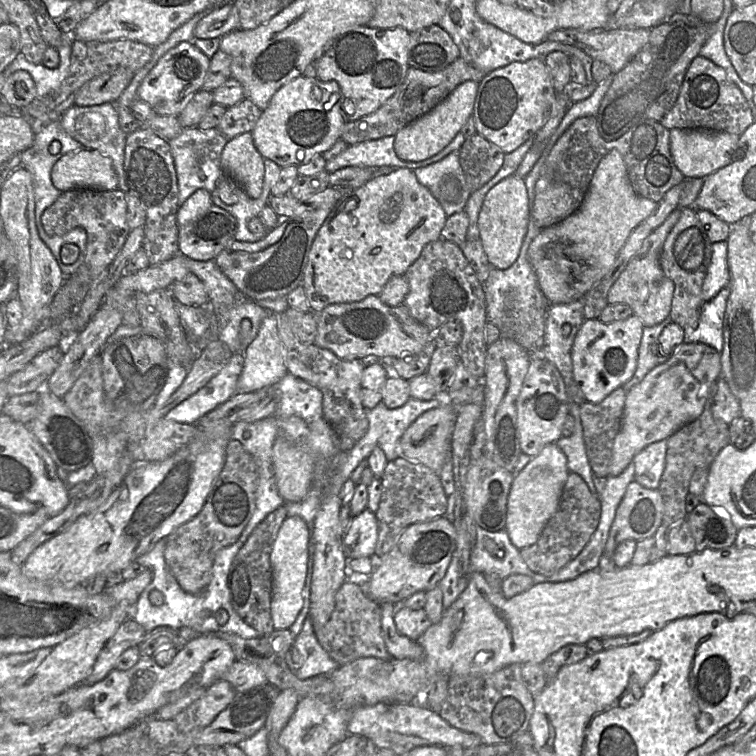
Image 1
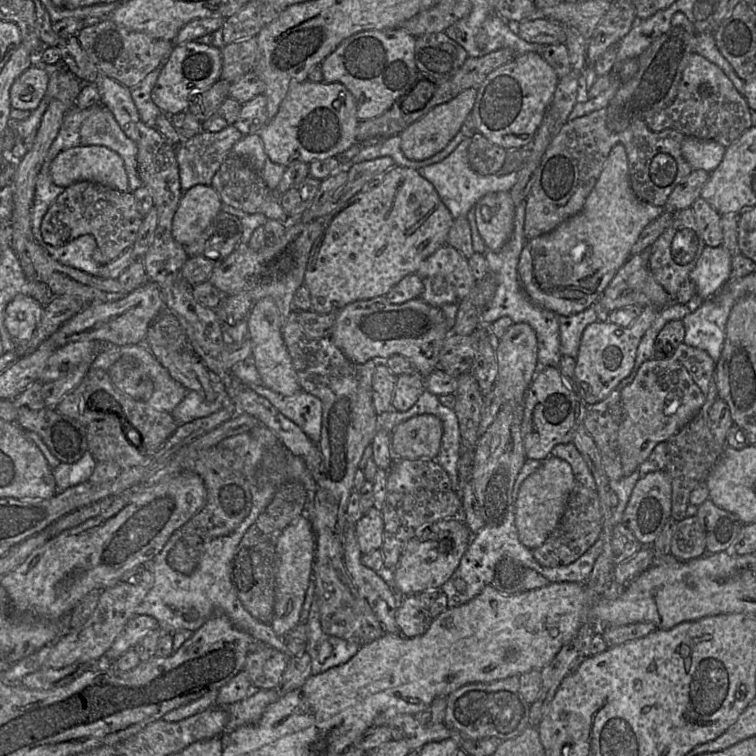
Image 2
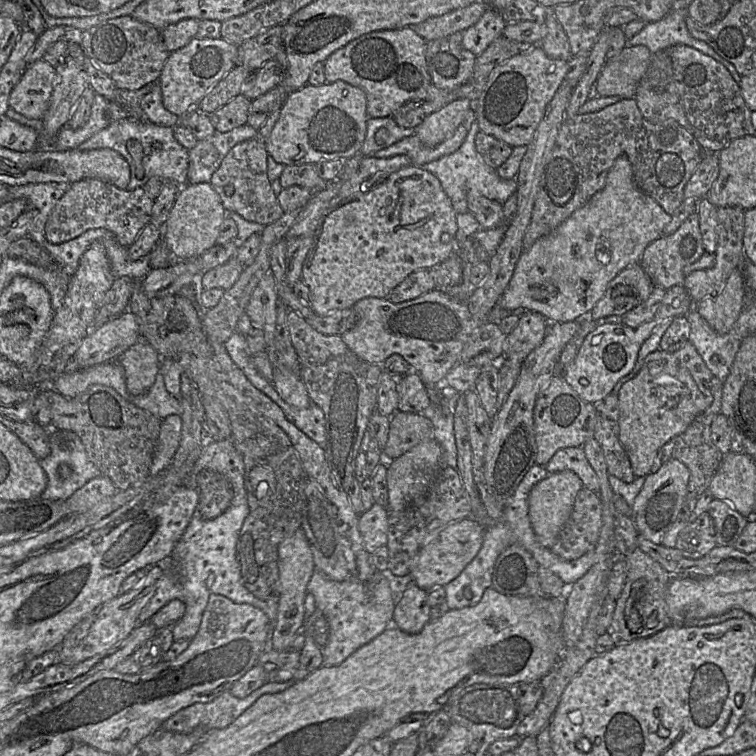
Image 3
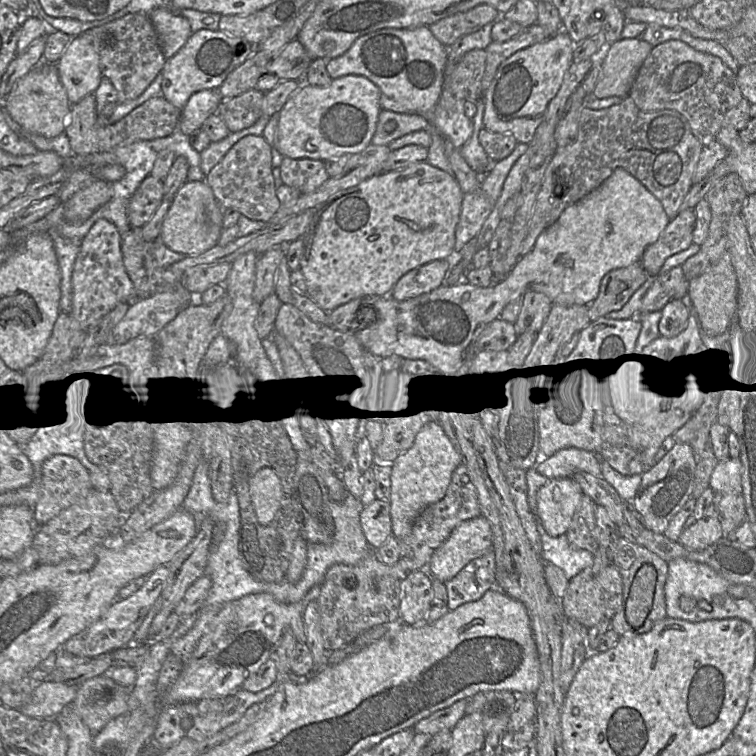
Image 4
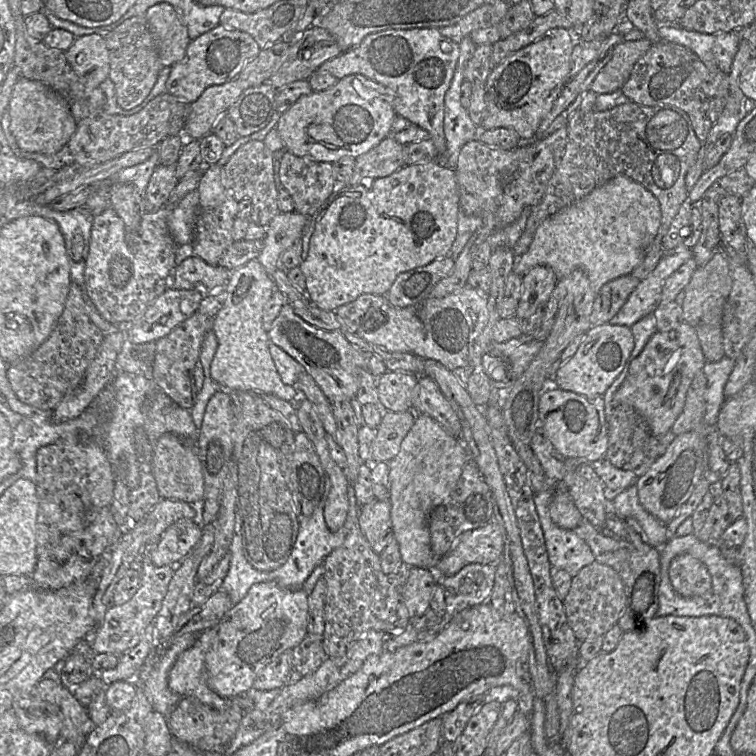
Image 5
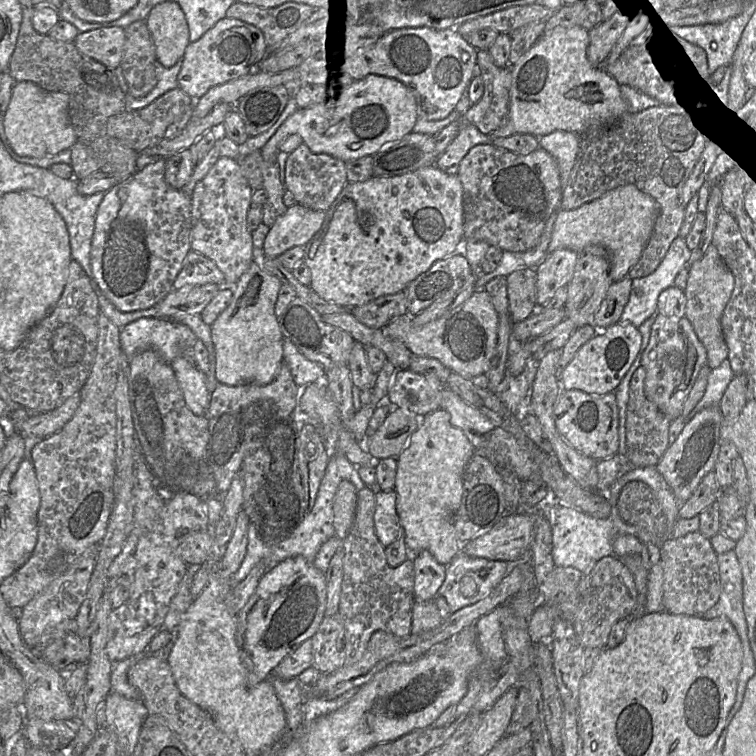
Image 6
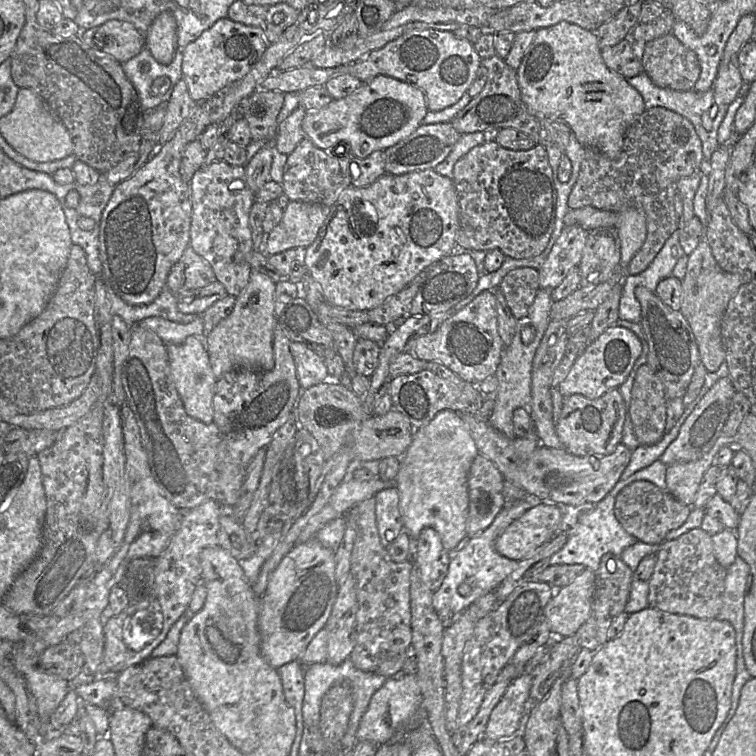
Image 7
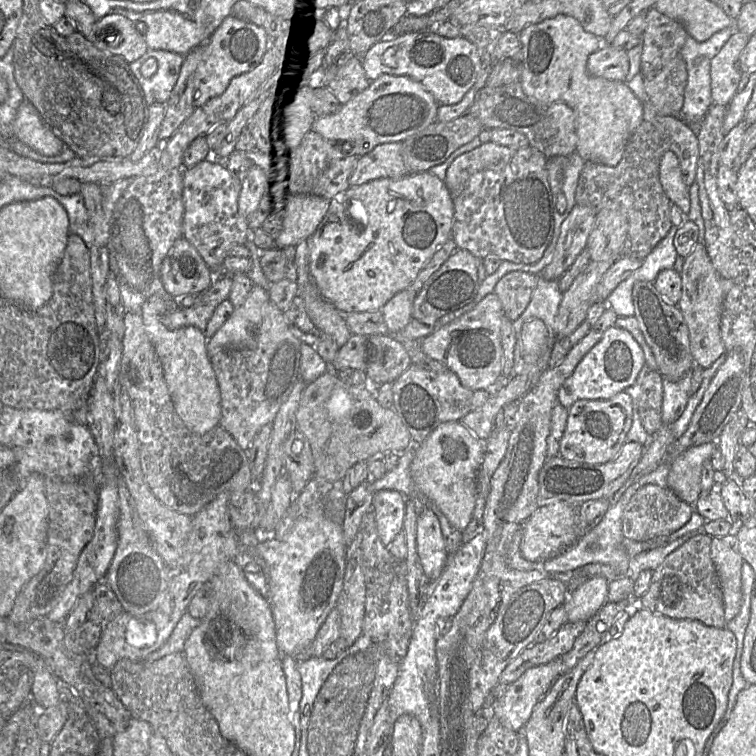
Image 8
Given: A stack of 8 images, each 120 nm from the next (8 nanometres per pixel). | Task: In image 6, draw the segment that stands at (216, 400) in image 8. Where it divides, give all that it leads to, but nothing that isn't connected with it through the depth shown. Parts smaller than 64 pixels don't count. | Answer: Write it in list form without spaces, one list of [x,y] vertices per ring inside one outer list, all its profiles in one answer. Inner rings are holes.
[[[177,357],[170,365],[187,407],[197,416],[206,416],[211,393],[207,389],[207,375],[199,371],[193,362]]]

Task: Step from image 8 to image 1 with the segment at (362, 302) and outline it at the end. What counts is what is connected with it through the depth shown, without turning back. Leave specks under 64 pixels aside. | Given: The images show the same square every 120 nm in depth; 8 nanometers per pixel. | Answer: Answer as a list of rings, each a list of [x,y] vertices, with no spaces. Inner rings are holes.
[[[412,169],[375,174],[360,188],[348,191],[331,209],[312,243],[302,279],[311,311],[319,313],[330,304],[379,295],[392,276],[404,275],[426,244],[441,238],[447,218]]]

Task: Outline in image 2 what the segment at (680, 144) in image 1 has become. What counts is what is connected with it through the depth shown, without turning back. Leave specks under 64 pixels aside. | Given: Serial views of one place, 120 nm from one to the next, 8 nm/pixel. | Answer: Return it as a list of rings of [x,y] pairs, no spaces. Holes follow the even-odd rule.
[[[685,136],[681,144],[684,159],[692,169],[711,173],[722,161],[726,147],[716,141]]]

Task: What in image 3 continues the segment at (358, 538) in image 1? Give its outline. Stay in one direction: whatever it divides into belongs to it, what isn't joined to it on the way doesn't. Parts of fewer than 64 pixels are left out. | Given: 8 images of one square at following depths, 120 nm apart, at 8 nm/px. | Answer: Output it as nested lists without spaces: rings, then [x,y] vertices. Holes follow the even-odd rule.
[[[374,503],[370,510],[359,515],[358,529],[363,539],[364,548],[369,554],[387,545],[388,509]]]

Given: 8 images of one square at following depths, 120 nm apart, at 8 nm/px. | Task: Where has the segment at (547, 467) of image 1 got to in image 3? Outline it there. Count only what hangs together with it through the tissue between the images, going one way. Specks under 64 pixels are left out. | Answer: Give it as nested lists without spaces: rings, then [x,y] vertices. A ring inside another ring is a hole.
[[[564,470],[549,474],[531,489],[528,499],[528,515],[537,541],[550,549],[557,541],[569,519],[575,498],[584,487],[581,479],[572,471]]]

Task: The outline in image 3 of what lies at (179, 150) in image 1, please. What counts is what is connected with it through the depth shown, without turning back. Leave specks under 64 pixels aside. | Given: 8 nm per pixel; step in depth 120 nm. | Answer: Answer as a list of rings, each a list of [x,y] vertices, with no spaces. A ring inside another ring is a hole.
[[[245,124],[222,133],[216,132],[199,140],[189,152],[187,180],[189,184],[208,183],[225,156],[237,144],[259,138],[258,130]]]

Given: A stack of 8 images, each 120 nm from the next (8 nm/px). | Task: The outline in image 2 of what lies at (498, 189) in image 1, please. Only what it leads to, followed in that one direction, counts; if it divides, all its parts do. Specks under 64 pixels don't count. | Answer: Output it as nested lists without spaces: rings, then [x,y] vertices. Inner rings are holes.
[[[498,191],[483,196],[474,206],[477,229],[486,248],[499,251],[510,239],[516,205],[510,192]]]

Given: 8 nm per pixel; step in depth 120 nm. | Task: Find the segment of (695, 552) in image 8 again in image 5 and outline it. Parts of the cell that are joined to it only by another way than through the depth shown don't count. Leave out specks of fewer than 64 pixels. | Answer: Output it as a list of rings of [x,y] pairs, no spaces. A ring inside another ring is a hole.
[[[681,554],[669,565],[673,589],[683,597],[701,596],[711,590],[712,579],[706,566],[689,554]]]

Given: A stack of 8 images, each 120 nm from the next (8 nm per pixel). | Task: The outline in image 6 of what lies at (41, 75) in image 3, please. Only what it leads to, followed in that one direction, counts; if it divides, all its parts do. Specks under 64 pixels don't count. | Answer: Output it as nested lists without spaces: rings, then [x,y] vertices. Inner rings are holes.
[[[30,81],[15,82],[3,127],[10,146],[19,156],[44,158],[70,149],[76,143],[76,134],[69,118],[68,94],[45,90]]]

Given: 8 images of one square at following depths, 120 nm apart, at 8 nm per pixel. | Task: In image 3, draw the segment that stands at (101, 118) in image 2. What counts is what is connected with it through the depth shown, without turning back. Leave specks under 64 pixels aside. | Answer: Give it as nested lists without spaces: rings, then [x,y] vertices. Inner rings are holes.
[[[130,117],[127,119],[115,120],[108,127],[98,131],[88,140],[83,142],[77,149],[93,150],[100,148],[110,148],[118,152],[128,163],[130,167],[130,181],[126,190],[133,191],[146,184],[150,178],[157,176],[166,182],[173,182],[179,186],[188,185],[187,173],[189,167],[189,150],[183,147],[174,137],[173,128],[156,125],[144,118]],[[137,140],[143,148],[142,166],[144,168],[144,177],[136,177],[136,164],[127,150],[127,142]]]

